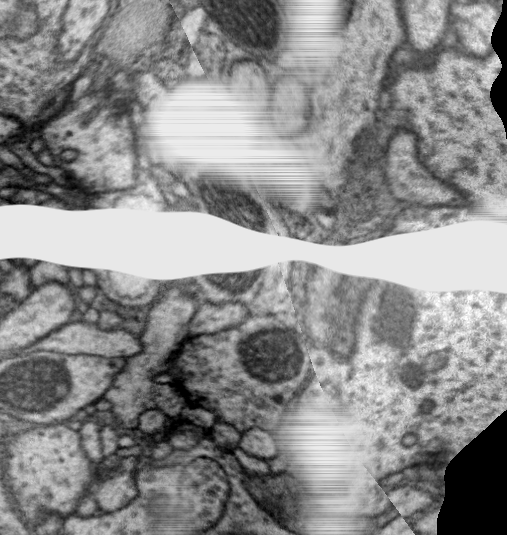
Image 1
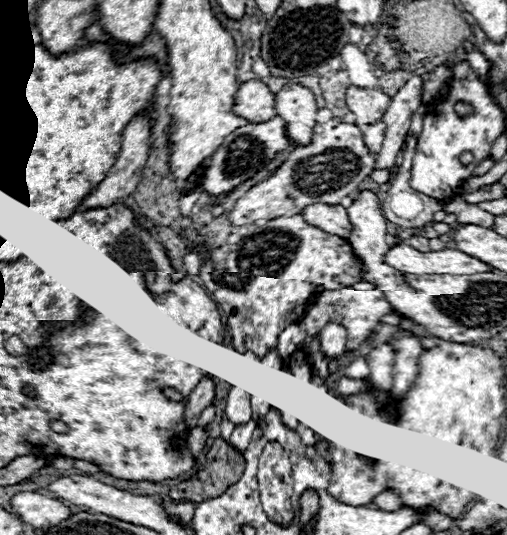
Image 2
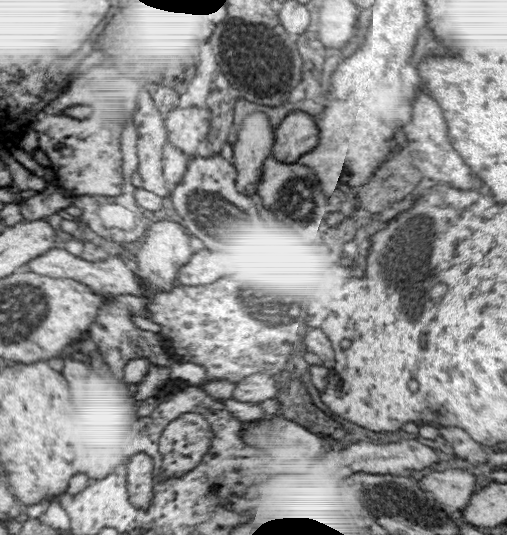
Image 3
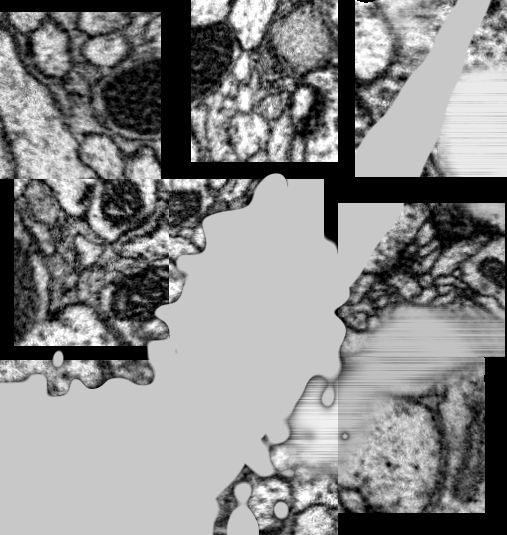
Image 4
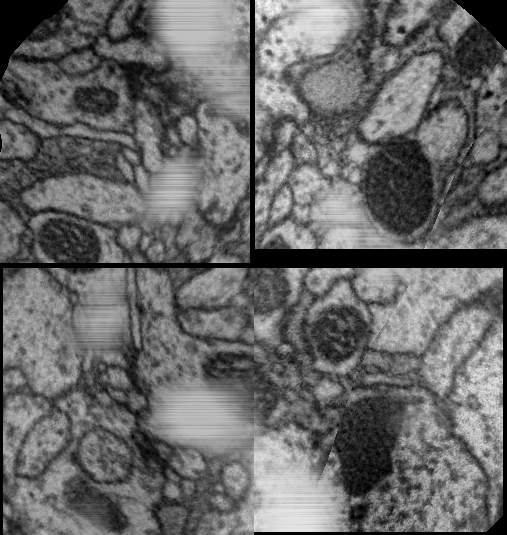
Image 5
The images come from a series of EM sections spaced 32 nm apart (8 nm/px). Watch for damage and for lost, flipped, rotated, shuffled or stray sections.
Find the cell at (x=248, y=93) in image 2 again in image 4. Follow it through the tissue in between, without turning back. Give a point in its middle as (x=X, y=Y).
(x=100, y=155)

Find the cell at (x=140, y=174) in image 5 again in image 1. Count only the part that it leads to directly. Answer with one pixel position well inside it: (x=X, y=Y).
(x=17, y=284)

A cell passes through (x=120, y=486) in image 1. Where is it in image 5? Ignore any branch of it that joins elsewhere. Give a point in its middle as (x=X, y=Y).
(x=28, y=322)

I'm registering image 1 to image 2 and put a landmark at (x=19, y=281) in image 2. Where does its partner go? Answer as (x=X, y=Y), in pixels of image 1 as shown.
(x=475, y=305)

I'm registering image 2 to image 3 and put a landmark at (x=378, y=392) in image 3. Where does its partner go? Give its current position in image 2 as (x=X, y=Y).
(x=122, y=441)

